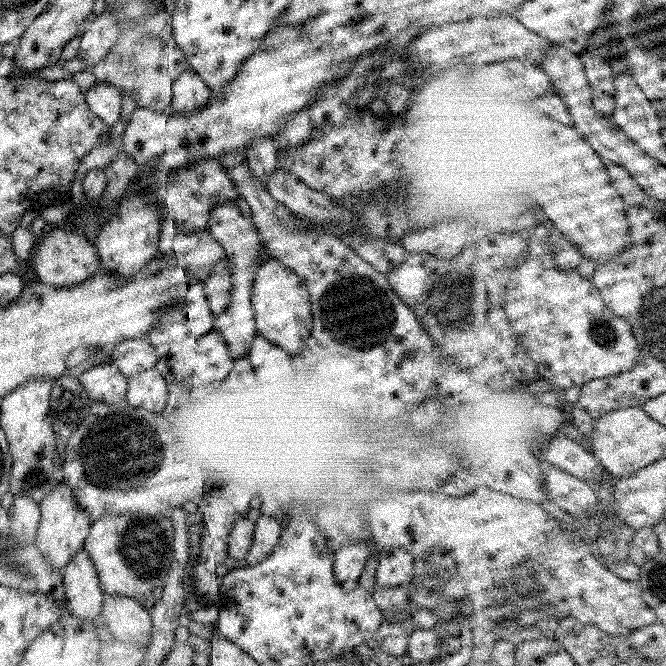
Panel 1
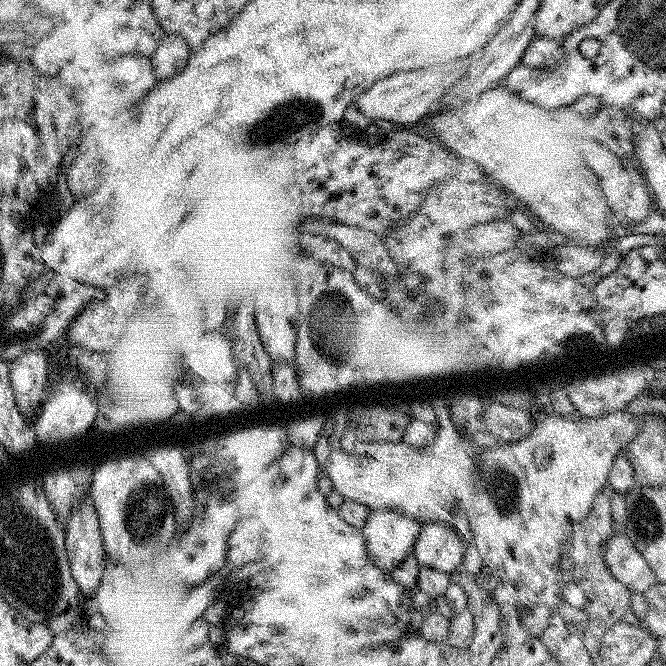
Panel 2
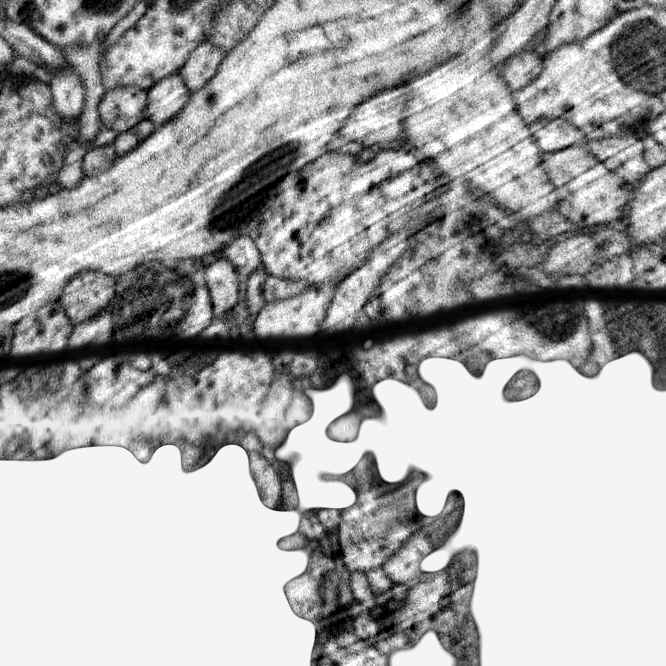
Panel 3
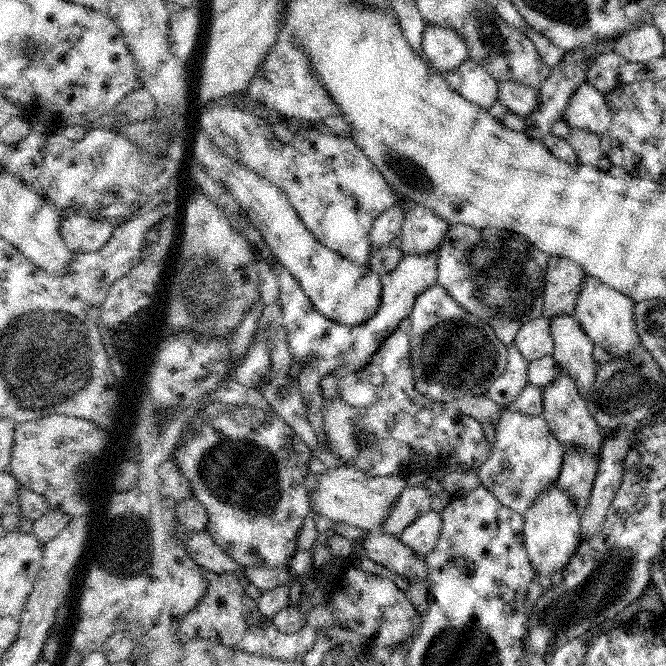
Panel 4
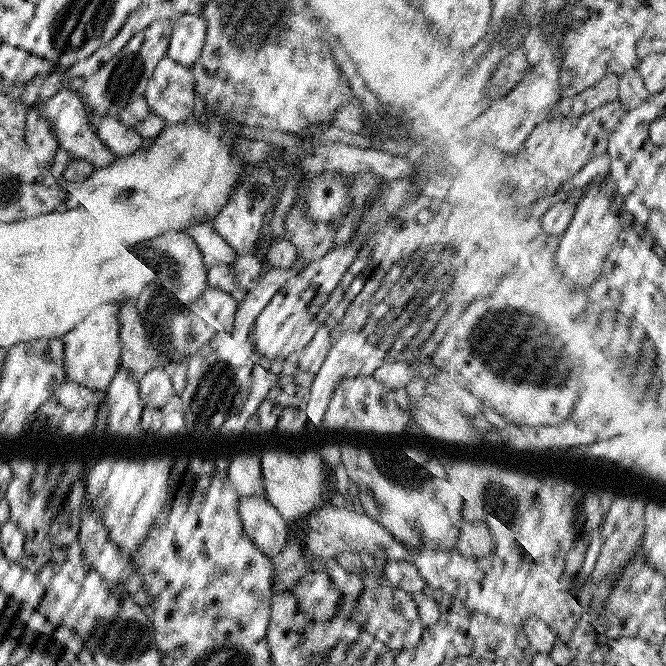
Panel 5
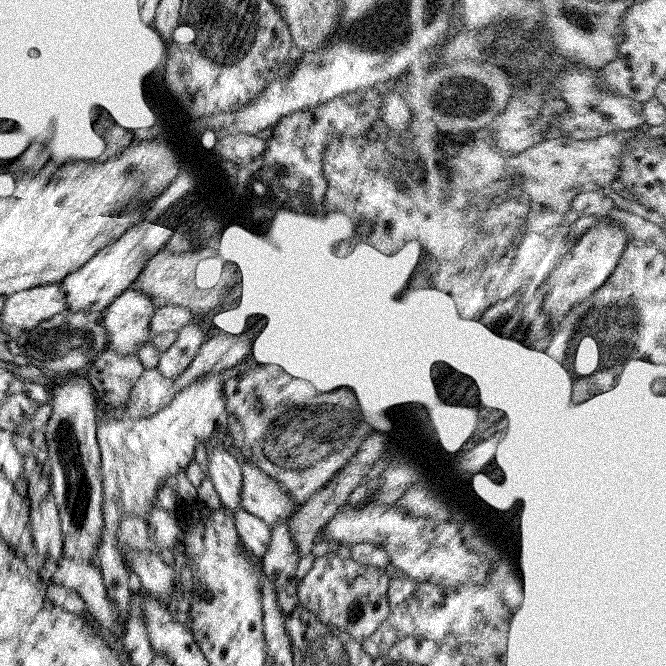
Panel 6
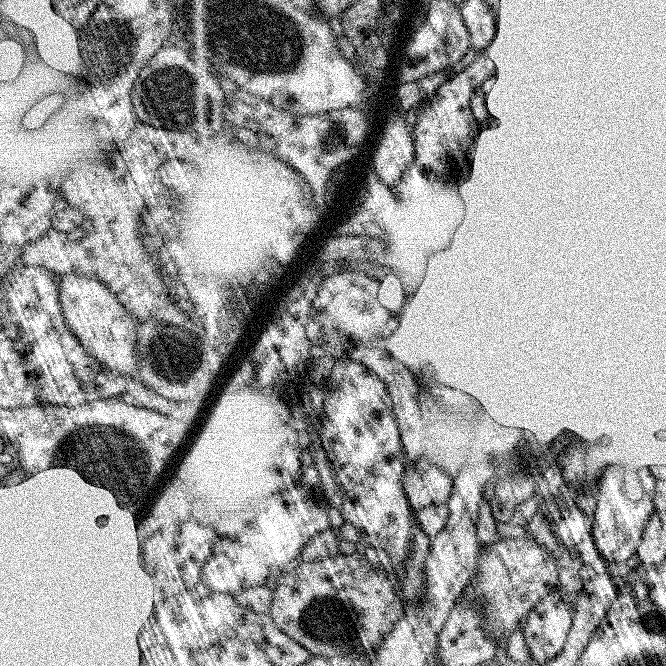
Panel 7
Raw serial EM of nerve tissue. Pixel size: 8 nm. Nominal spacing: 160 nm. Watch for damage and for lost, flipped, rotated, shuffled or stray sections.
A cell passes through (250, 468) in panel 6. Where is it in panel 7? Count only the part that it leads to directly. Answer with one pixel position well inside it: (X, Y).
(425, 484)

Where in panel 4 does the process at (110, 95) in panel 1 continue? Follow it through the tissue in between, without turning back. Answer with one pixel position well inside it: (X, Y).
(520, 99)

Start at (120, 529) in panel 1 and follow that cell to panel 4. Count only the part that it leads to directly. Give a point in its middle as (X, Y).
(526, 461)

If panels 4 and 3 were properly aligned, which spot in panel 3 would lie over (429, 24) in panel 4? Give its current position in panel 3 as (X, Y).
(222, 24)

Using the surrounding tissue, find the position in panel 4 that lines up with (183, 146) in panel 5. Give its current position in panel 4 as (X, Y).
(459, 132)

